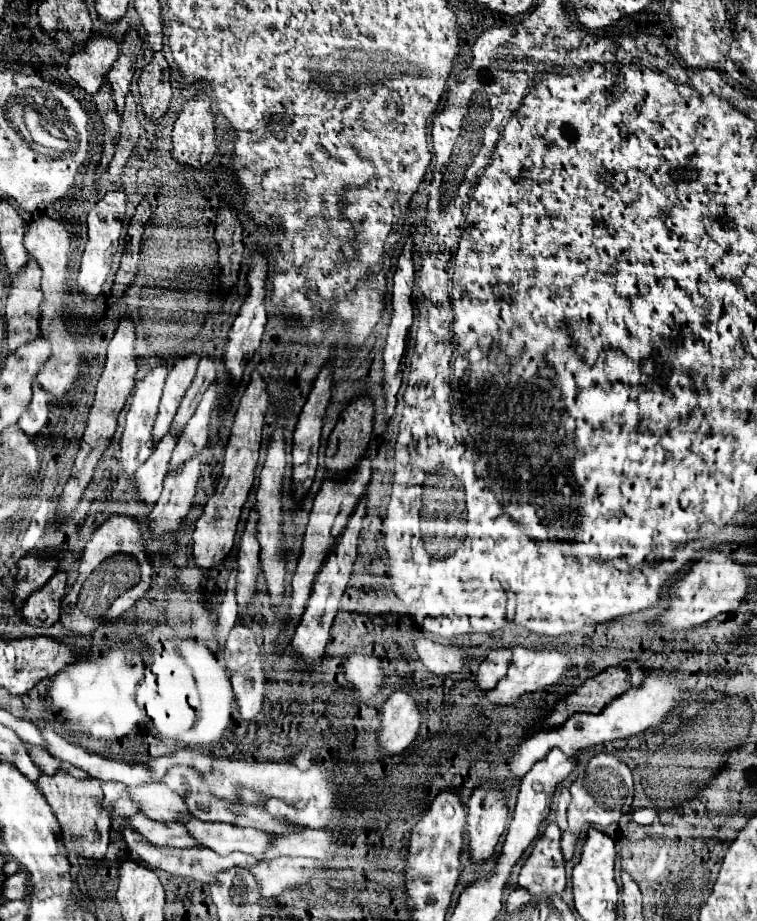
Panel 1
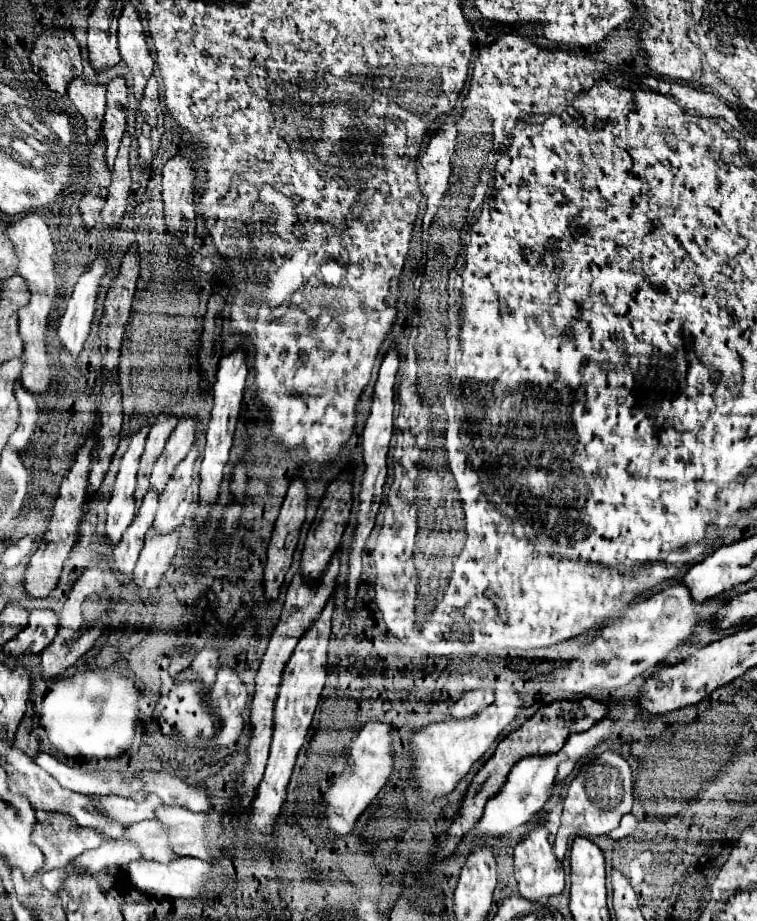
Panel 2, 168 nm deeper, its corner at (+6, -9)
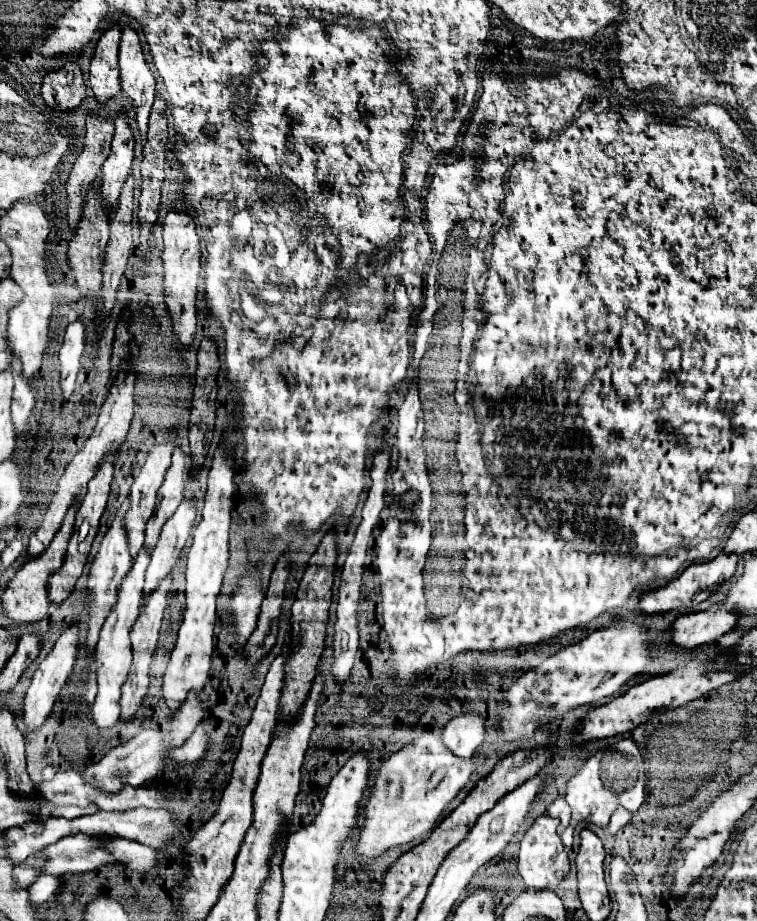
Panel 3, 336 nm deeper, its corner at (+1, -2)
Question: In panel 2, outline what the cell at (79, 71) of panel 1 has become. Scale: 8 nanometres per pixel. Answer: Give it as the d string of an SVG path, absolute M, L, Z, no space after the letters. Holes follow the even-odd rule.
M75 77L67 85L67 95L73 105L79 109L87 123L89 143L95 143L99 129L103 125L105 113L105 85L97 85L87 81L85 77Z

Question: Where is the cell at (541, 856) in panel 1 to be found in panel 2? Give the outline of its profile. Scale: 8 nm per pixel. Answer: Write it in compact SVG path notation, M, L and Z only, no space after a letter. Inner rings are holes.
M537 827L531 833L527 833L527 837L515 847L515 879L519 885L519 893L537 903L537 901L545 901L553 895L559 895L565 887L565 873L561 863L555 859L551 843L547 841L547 829L545 827Z

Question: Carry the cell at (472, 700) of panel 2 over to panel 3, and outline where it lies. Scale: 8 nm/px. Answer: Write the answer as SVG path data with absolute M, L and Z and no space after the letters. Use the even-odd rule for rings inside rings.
M462 714L450 720L442 730L444 746L458 758L472 758L484 738L486 726L478 714Z

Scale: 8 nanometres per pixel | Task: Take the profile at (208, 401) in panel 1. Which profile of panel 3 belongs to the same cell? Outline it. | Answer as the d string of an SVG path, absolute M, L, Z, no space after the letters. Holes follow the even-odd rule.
M182 500L176 514L168 518L168 522L164 524L164 530L160 532L160 540L152 552L152 560L146 570L144 592L150 594L152 590L156 590L158 584L170 574L172 566L180 558L180 552L184 550L192 534L194 520L196 520L194 500Z

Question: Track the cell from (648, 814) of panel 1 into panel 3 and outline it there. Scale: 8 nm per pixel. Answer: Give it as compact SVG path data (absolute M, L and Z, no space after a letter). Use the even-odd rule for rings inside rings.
M619 807L615 813L612 815L608 825L607 830L612 834L616 835L619 830L630 822L633 814L626 809Z

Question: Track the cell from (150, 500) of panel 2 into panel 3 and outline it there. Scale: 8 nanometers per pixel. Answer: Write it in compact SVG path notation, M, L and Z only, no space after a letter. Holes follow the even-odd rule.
M146 548L140 550L136 560L132 562L126 578L122 580L122 588L118 592L118 604L108 616L102 632L100 644L96 648L96 666L98 666L98 696L90 706L90 718L98 728L112 728L120 720L120 688L128 678L130 662L132 662L132 646L130 646L130 630L140 614L140 600L144 588L144 572L150 562L150 554Z

